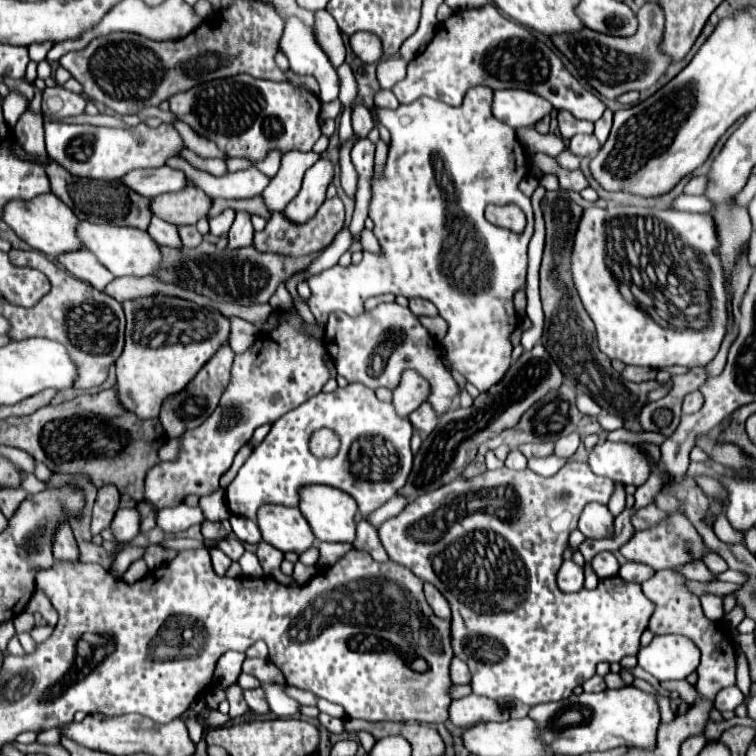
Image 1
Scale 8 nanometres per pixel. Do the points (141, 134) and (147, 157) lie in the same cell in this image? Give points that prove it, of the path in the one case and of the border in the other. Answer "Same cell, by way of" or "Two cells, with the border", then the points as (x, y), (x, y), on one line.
Same cell, by way of (149, 144)

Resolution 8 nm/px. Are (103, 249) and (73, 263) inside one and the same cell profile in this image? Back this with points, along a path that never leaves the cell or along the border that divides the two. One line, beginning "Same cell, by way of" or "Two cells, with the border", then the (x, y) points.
Two cells, with the border (83, 248), (92, 252), (97, 257), (97, 260), (116, 277)

